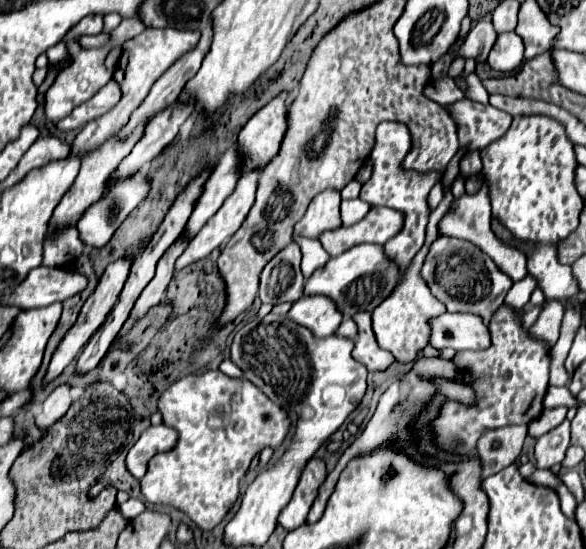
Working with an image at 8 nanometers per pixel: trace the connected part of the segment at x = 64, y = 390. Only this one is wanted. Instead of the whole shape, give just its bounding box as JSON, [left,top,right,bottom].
[35,386,73,432]

